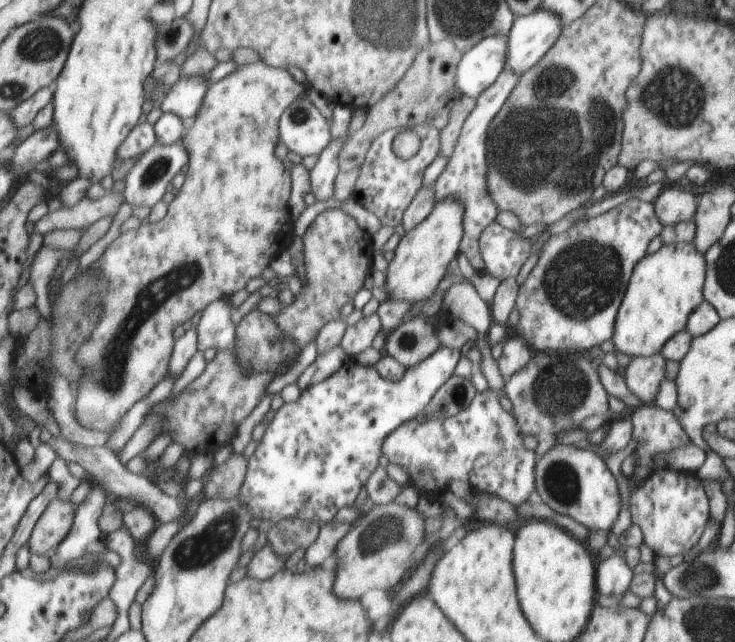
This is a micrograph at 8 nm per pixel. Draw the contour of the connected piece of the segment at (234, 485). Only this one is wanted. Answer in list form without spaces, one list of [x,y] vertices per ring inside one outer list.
[[[233,451],[225,463],[213,466],[206,476],[203,488],[207,499],[229,500],[229,498],[238,496],[245,484],[245,478],[247,478],[249,461],[250,458],[245,458],[243,452],[235,453]]]

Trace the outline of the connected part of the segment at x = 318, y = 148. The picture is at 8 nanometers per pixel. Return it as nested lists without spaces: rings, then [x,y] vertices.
[[[304,97],[293,100],[279,119],[279,140],[300,157],[317,157],[330,144],[329,126]]]

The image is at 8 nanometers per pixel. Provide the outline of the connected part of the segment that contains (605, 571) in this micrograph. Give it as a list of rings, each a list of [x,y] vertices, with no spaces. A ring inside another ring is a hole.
[[[613,553],[606,559],[599,560],[599,596],[623,594],[631,584],[631,570],[625,564],[623,556]]]

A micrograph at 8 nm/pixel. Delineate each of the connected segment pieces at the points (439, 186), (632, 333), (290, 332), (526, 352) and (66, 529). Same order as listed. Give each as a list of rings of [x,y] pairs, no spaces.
[[[509,70],[503,71],[476,97],[475,106],[473,106],[473,110],[469,112],[469,116],[463,122],[447,166],[433,183],[433,194],[435,194],[433,200],[435,202],[445,200],[447,194],[449,194],[449,198],[455,198],[455,200],[459,200],[463,204],[462,244],[459,247],[459,252],[467,258],[467,262],[476,273],[483,273],[483,262],[481,262],[481,256],[477,252],[479,236],[486,227],[495,223],[495,220],[499,220],[500,211],[493,204],[493,200],[491,200],[491,196],[487,192],[487,172],[491,174],[491,164],[487,164],[486,159],[487,132],[489,132],[490,123],[494,120],[494,116],[498,114],[499,109],[510,96],[510,92],[517,84],[520,76],[521,74],[513,74]]]
[[[693,242],[657,245],[651,254],[647,254],[647,260],[635,268],[635,276],[631,276],[631,288],[627,288],[627,300],[623,300],[623,308],[617,310],[614,334],[611,335],[614,350],[630,358],[659,353],[666,340],[684,330],[691,312],[702,303],[704,272],[704,254],[695,248]]]
[[[339,208],[317,214],[301,237],[301,260],[305,267],[305,282],[289,306],[281,307],[273,317],[273,325],[281,328],[281,334],[295,340],[300,349],[314,337],[317,330],[331,320],[341,318],[339,308],[352,302],[355,292],[361,288],[369,268],[369,252],[365,234],[357,228],[355,220],[343,214]]]
[[[513,336],[503,344],[501,354],[496,360],[500,376],[505,382],[509,382],[511,376],[518,373],[525,363],[532,357],[532,350],[523,342],[523,338]]]
[[[56,497],[51,500],[38,521],[29,542],[33,554],[47,554],[57,549],[71,532],[77,508],[70,500]]]

